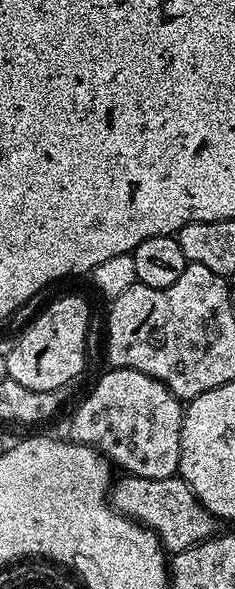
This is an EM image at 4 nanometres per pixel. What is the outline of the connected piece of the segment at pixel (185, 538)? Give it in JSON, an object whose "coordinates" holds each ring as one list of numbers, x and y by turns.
{"coordinates":[[178,474,164,479,146,479,136,475,119,478,114,480,109,492,111,506,127,518,134,519,136,523,142,523,144,527,154,531,163,545,164,552,184,551,216,534,215,516,209,514,205,505,201,505,193,489,184,479,179,478]]}

